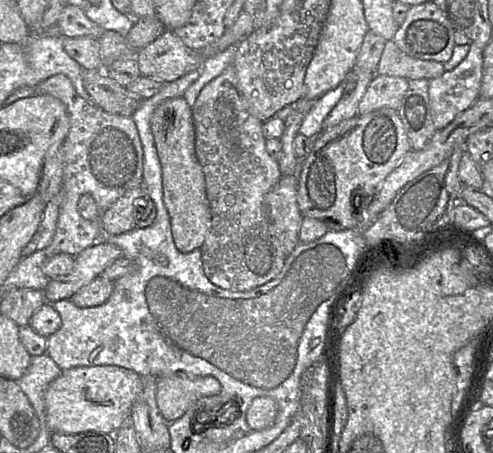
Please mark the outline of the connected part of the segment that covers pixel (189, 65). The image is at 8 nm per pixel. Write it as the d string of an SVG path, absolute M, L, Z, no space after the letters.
M166 30L155 41L137 51L136 60L141 76L168 83L201 69L205 58L199 51L187 47L172 31Z

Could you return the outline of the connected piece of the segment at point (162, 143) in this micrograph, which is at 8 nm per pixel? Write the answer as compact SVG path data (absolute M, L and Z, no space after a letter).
M184 96L166 99L154 110L150 126L162 167L163 200L171 220L177 249L189 253L200 248L211 226L211 210L203 169L195 151L195 128L191 107Z

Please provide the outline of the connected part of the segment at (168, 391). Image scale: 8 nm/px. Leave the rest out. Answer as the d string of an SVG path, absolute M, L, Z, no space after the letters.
M176 372L157 379L156 401L167 422L181 417L201 397L212 396L221 390L213 376L189 377Z

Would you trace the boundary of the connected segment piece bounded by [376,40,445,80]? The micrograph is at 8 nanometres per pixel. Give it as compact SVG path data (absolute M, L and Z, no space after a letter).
M393 40L386 42L376 74L403 77L408 80L435 79L443 73L444 65L433 60L420 60L402 52Z

